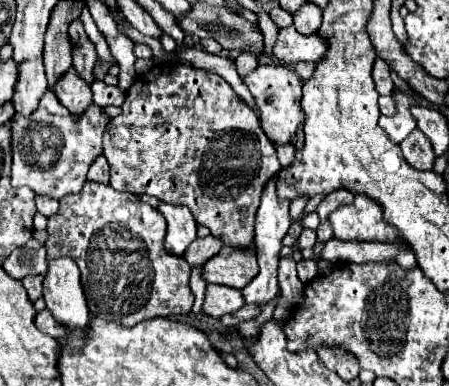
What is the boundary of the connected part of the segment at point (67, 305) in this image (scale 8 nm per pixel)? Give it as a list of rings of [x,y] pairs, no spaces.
[[[72,258],[48,260],[42,292],[46,306],[60,324],[66,324],[68,330],[86,328],[90,312],[80,284],[80,270]]]

